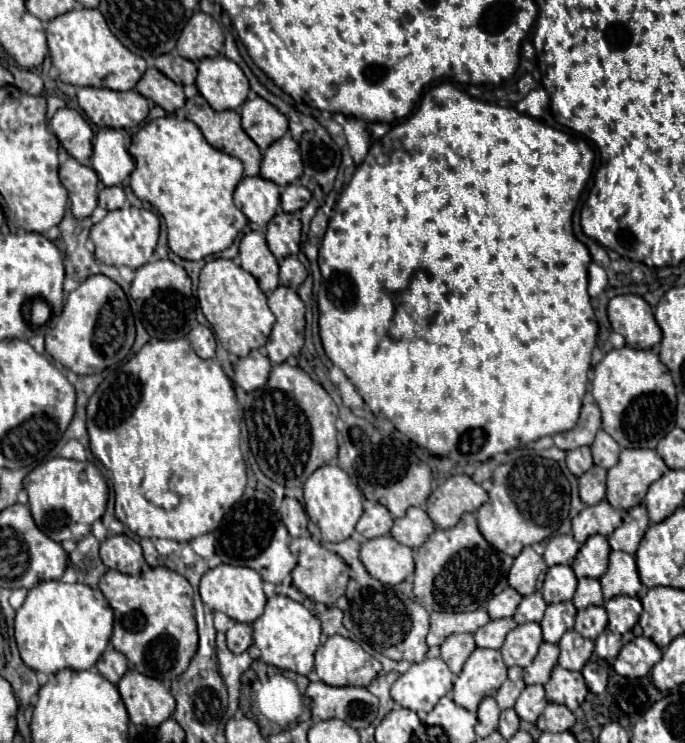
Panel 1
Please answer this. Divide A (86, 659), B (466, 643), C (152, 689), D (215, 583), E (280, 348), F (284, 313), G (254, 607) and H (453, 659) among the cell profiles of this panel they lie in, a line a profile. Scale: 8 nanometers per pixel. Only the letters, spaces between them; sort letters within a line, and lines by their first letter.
A
B H
C
D G
E F

